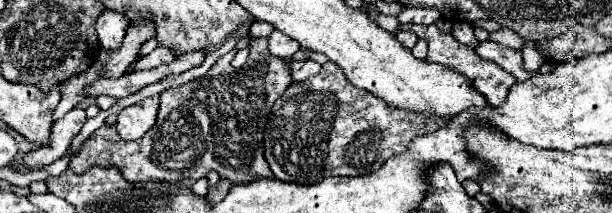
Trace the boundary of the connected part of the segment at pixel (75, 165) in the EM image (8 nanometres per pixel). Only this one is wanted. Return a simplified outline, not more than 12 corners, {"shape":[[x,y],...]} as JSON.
{"shape":[[268,41],[160,95],[124,141],[104,123],[68,169],[192,187],[274,179],[262,133],[292,83]]}

